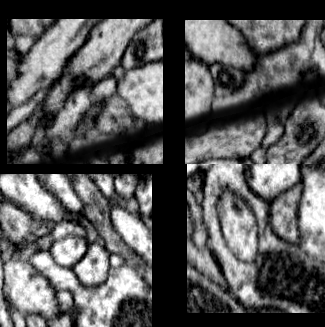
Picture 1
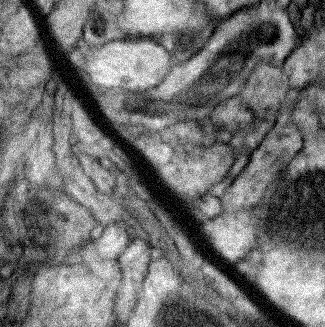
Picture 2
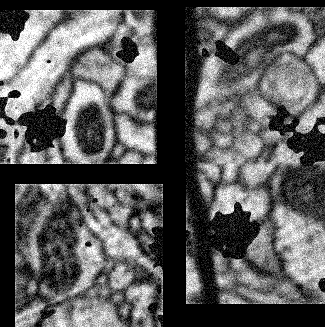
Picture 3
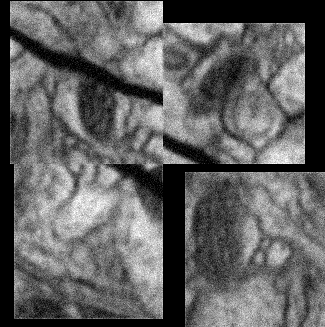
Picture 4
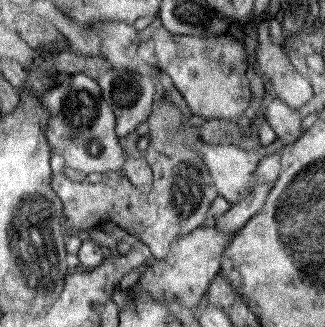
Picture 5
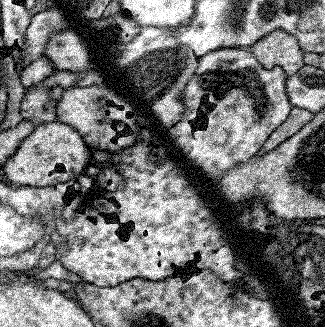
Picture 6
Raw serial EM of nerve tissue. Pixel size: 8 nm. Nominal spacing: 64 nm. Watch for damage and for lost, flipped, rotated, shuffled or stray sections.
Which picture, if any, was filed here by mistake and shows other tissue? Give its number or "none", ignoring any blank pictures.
6

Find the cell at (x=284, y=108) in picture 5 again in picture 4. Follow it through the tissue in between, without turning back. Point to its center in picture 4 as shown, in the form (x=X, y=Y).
(x=240, y=151)

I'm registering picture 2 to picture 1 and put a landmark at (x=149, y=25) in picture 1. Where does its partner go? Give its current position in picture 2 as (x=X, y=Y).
(x=110, y=5)

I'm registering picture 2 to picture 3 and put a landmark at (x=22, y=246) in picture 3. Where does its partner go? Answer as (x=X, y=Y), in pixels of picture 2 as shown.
(x=0, y=220)

